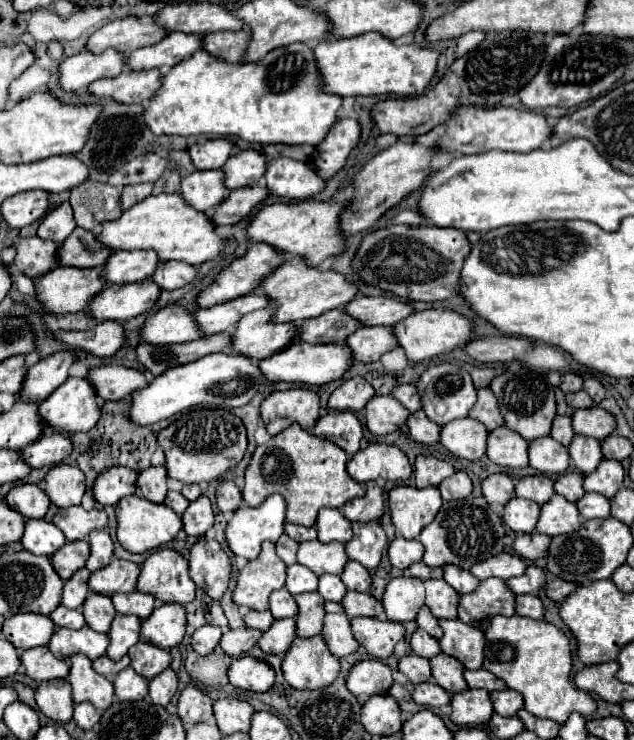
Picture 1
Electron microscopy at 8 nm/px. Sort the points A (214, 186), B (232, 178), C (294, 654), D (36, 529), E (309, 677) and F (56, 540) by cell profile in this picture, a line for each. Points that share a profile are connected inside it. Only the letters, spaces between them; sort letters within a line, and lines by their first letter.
A
B
C E
D F

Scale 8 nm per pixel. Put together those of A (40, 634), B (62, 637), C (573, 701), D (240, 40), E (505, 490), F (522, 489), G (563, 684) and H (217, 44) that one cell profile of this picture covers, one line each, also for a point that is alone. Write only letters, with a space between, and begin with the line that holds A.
A
B
C G
D H
E
F

